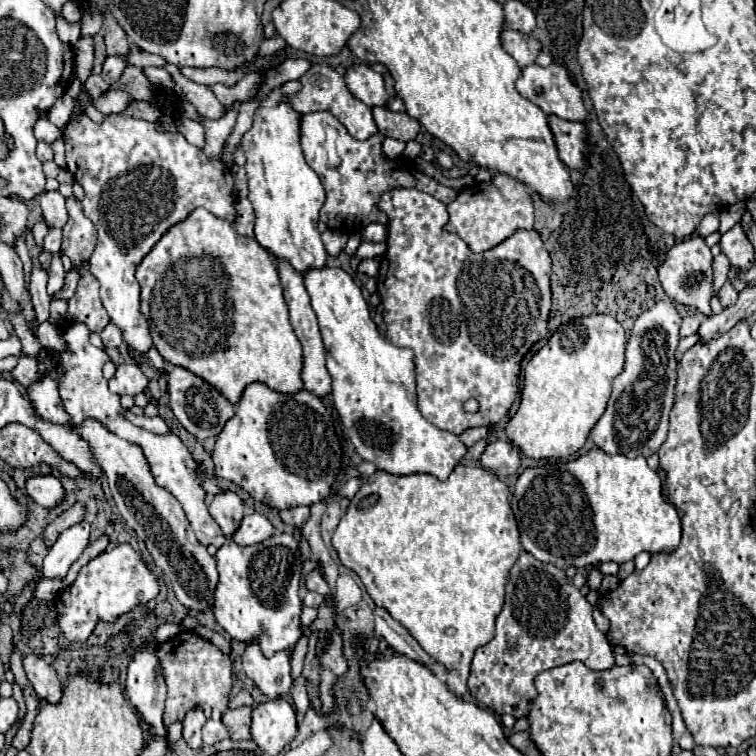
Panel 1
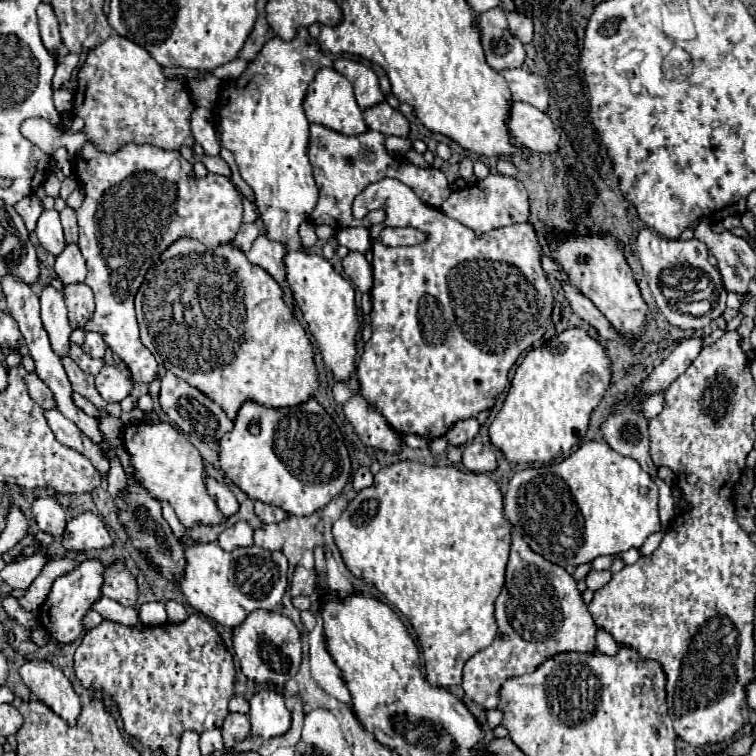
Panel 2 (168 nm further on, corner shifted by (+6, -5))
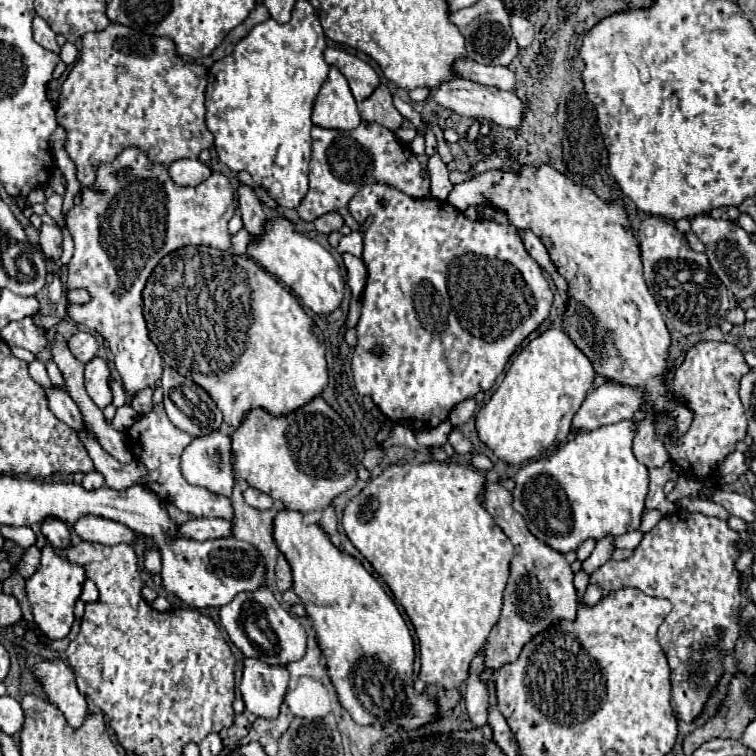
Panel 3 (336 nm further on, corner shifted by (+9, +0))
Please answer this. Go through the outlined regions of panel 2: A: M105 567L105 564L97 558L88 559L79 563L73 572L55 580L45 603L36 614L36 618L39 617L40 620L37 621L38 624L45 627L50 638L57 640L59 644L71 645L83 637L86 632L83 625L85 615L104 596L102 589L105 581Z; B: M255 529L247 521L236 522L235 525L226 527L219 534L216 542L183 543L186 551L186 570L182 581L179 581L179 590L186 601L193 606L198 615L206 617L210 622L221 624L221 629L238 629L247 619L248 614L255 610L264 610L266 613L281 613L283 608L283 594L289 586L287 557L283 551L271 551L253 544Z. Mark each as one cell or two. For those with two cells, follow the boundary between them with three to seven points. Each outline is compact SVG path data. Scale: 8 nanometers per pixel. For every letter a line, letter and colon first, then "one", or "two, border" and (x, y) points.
A: one
B: two, border (216, 543), (227, 551), (253, 545)

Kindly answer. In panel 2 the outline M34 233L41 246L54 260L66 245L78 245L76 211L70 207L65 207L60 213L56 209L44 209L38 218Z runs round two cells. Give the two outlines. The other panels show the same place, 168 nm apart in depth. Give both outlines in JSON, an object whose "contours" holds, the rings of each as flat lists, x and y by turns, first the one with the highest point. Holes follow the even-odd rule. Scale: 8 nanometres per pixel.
{"contours":[[[65,207,60,212,60,219,64,231,64,240,66,245,78,245,79,228,76,211,73,208]],[[56,209,43,210,34,233,53,260,66,248,60,213]]]}

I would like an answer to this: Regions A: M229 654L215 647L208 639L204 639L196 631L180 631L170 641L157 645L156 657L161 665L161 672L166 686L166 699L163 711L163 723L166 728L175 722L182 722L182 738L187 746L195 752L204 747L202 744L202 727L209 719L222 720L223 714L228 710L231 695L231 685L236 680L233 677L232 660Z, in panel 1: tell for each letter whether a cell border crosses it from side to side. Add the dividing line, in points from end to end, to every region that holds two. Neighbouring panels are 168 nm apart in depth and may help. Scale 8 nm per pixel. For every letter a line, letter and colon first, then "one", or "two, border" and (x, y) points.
A: two, border (208, 719), (198, 707), (195, 707), (185, 714), (182, 721)

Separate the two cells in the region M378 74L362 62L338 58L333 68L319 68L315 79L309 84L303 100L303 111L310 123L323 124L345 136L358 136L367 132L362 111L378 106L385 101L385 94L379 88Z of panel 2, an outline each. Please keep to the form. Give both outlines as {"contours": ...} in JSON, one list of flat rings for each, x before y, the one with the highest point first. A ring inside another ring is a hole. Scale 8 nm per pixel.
{"contours":[[[341,57,334,60,333,69,351,82,357,105,362,111,378,106,385,101,385,94,379,88,380,84,375,68,372,69,362,62]],[[332,67,319,68,315,79,308,86,302,105,310,123,323,124,345,136,358,136,367,132,368,126,365,125,362,110,357,105,353,85]]]}

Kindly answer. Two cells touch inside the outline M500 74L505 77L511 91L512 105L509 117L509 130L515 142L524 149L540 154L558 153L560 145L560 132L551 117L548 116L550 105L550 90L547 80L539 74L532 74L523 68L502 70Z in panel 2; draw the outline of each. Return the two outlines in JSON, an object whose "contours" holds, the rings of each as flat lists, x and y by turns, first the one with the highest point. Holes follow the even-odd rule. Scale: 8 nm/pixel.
{"contours":[[[523,68,502,70,511,91,512,101,525,102,547,113,550,105,550,90,547,80]],[[512,101,509,130,524,149,540,154,558,153,560,132,551,117,525,102]]]}

